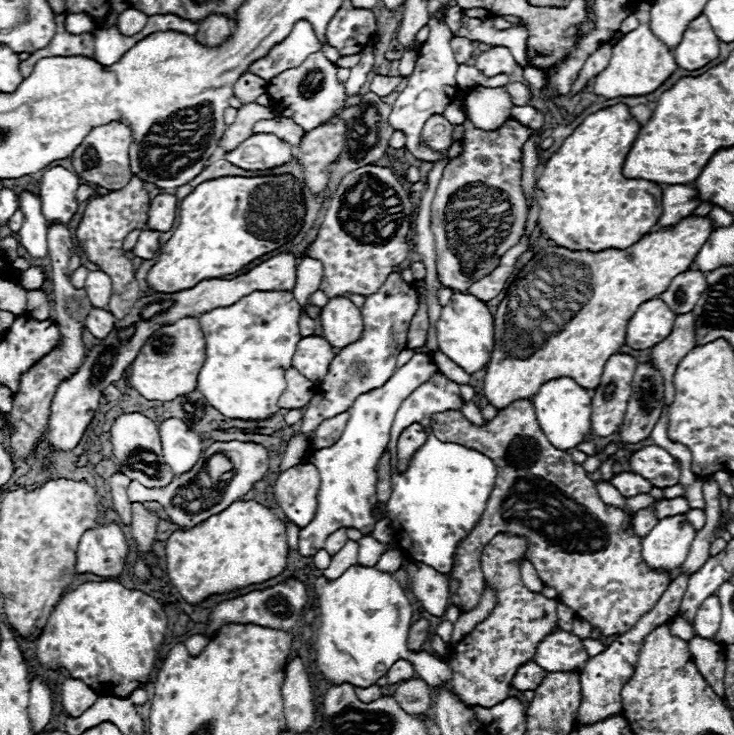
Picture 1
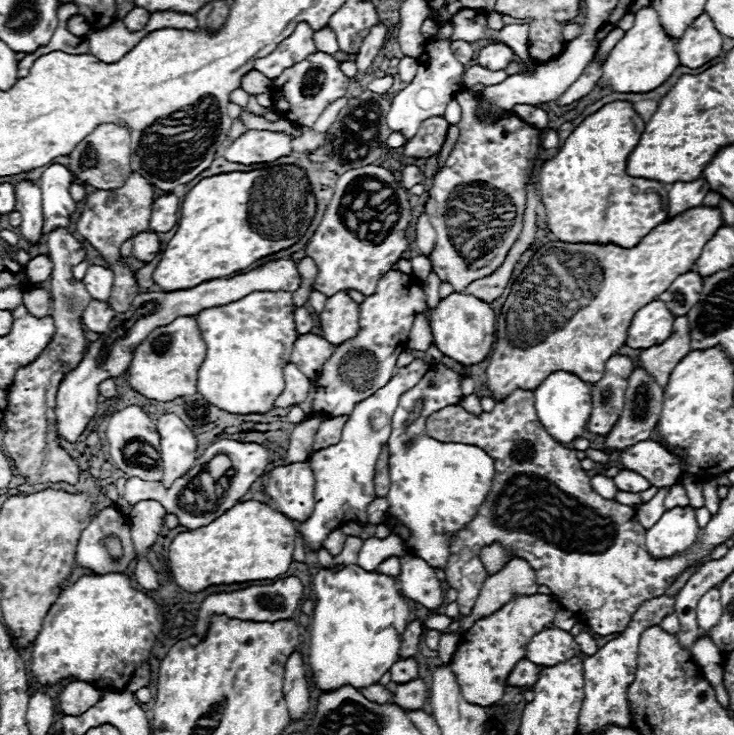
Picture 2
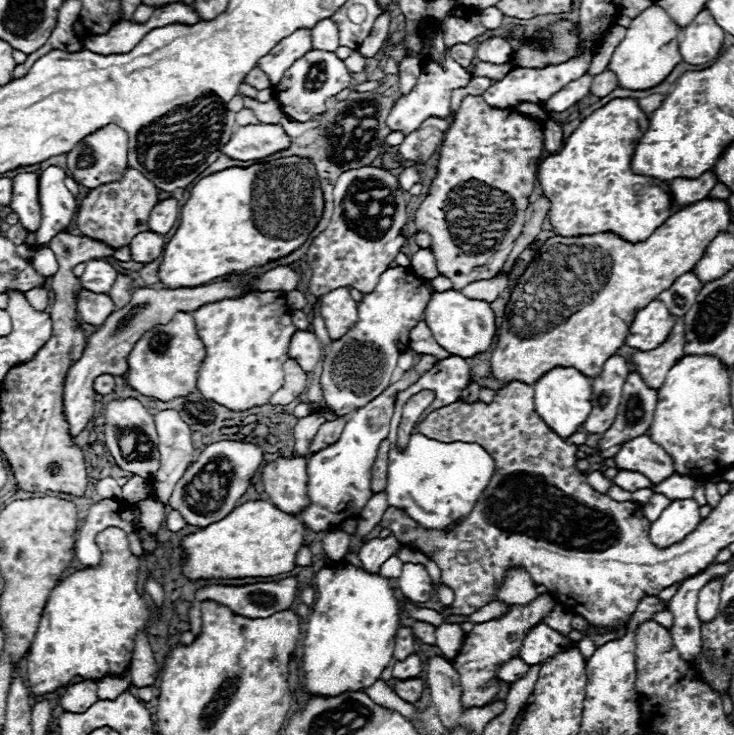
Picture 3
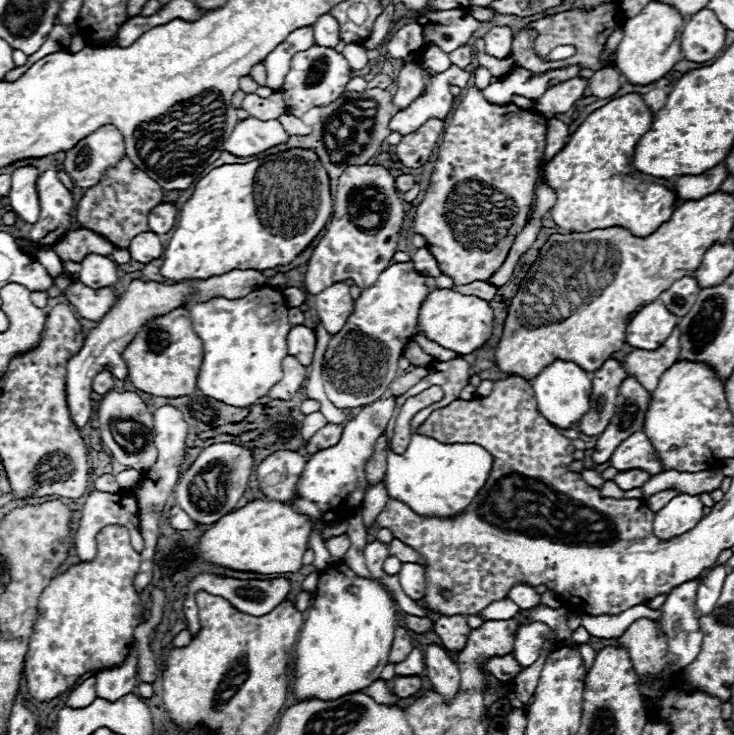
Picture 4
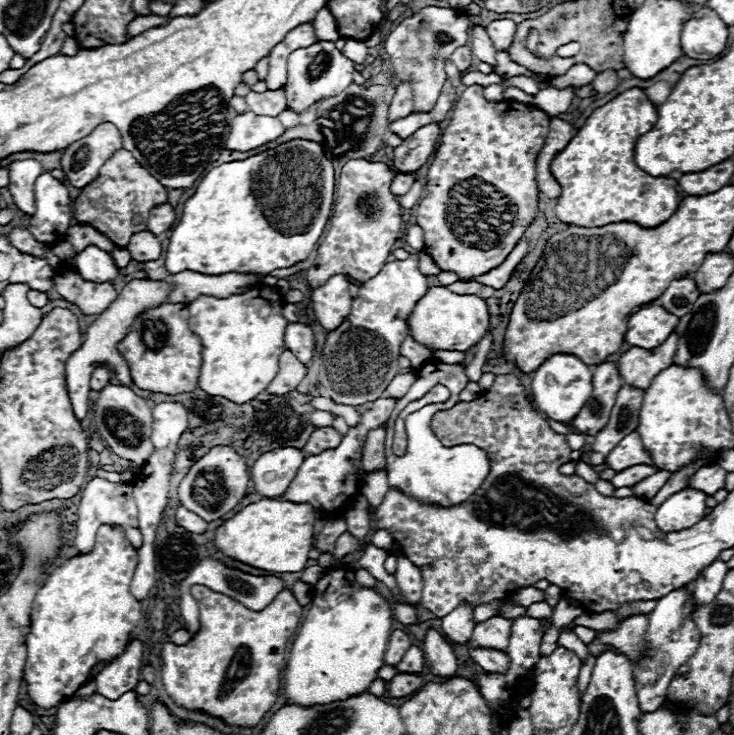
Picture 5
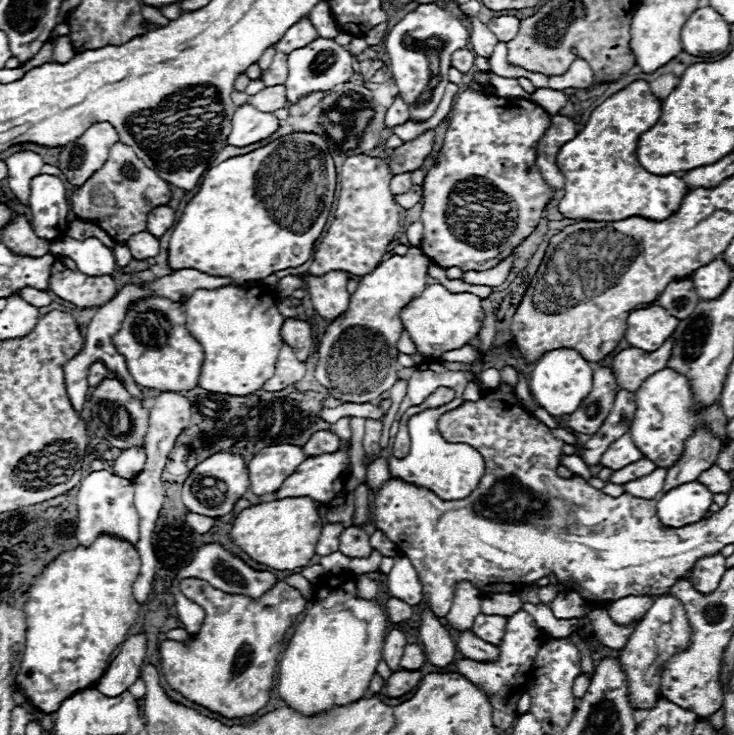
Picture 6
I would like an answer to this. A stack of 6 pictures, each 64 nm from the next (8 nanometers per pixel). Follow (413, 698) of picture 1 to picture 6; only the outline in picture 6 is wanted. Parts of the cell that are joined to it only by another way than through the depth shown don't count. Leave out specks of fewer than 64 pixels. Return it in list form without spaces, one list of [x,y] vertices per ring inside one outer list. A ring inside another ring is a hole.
[[[400,670],[400,672],[394,672],[388,680],[386,680],[386,686],[384,686],[384,692],[386,696],[390,698],[398,698],[410,690],[414,690],[422,680],[422,672],[420,670]]]

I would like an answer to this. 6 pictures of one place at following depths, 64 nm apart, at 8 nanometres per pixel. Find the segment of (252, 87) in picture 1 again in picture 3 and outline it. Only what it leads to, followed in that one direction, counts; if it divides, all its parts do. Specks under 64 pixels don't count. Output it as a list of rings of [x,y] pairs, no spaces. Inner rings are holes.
[[[256,66],[248,76],[246,76],[246,84],[250,84],[250,86],[254,86],[256,90],[264,90],[264,88],[270,88],[270,80],[268,80],[268,76]]]

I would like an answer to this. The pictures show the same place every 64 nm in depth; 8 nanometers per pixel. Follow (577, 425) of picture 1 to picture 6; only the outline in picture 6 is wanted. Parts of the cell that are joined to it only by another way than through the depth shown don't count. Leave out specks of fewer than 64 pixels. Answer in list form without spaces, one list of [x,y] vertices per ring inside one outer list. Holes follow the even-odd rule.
[[[556,348],[554,352],[546,352],[530,374],[530,392],[536,398],[538,406],[542,406],[552,416],[566,416],[574,412],[580,402],[590,394],[592,388],[592,364],[572,348]]]

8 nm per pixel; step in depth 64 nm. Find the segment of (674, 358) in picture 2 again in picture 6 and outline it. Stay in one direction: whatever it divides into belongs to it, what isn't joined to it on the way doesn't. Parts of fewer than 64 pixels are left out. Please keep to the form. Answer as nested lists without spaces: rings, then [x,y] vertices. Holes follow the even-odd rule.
[[[672,338],[666,340],[666,344],[662,344],[662,348],[654,352],[642,352],[640,348],[620,350],[610,364],[618,380],[618,388],[628,392],[638,390],[648,376],[666,368],[670,354],[672,354]]]

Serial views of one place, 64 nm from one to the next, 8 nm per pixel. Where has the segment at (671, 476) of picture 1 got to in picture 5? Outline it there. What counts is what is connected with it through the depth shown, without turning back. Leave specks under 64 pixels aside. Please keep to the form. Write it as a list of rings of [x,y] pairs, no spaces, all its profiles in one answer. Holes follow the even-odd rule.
[[[632,432],[630,436],[624,436],[606,456],[606,464],[612,470],[622,470],[622,468],[630,468],[634,464],[652,464],[652,458],[648,456],[648,452],[644,450],[640,436],[636,432]]]

